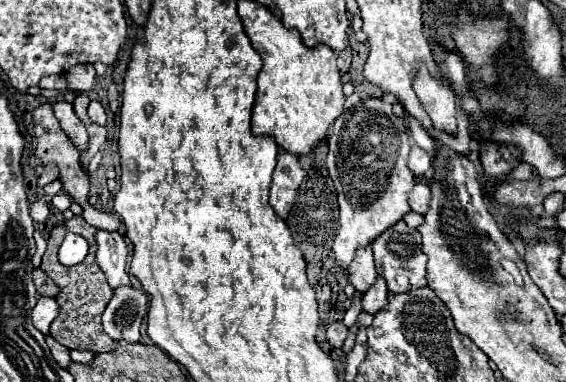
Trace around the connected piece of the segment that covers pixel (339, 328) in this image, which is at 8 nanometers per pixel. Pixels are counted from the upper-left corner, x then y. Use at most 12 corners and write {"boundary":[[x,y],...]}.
{"boundary":[[343,322],[327,326],[327,342],[341,348],[347,338],[347,326]]}

